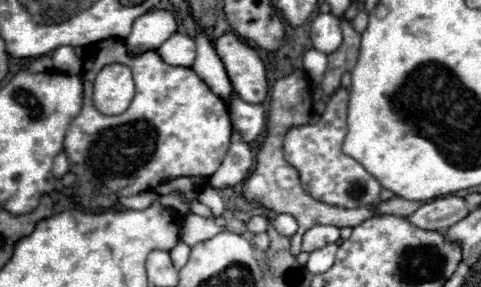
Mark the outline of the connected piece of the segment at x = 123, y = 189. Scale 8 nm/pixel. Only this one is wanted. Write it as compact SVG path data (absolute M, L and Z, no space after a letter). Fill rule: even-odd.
M103 40L93 46L85 48L83 56L83 90L85 90L85 102L81 114L69 124L65 134L65 154L71 162L71 172L77 176L75 184L75 202L83 204L91 210L107 210L117 208L119 196L131 196L139 192L147 192L155 188L159 182L177 178L177 176L213 176L219 168L221 160L225 158L231 142L231 122L225 100L221 100L217 94L211 92L211 88L191 70L183 66L169 66L161 60L161 56L155 50L143 52L135 58L131 58L125 50L123 40ZM107 64L125 64L133 72L135 80L135 98L131 106L119 114L119 116L105 116L93 106L93 82L97 72Z

